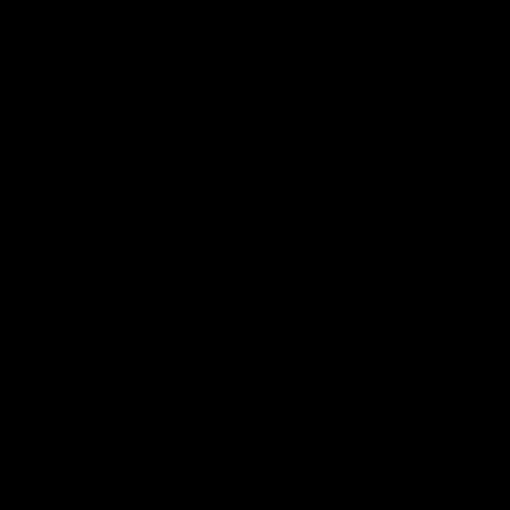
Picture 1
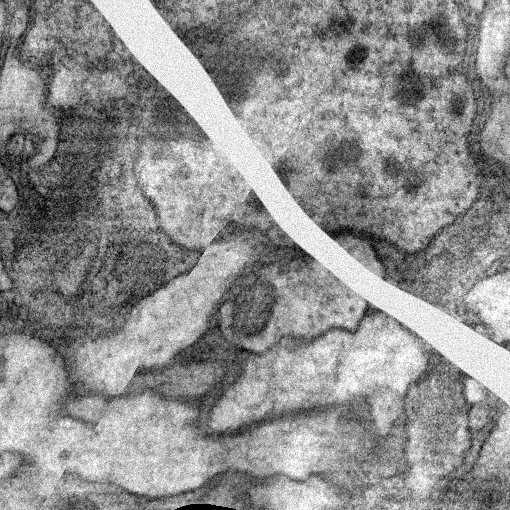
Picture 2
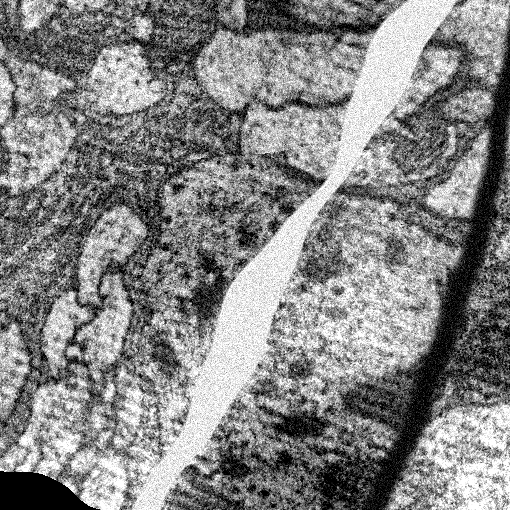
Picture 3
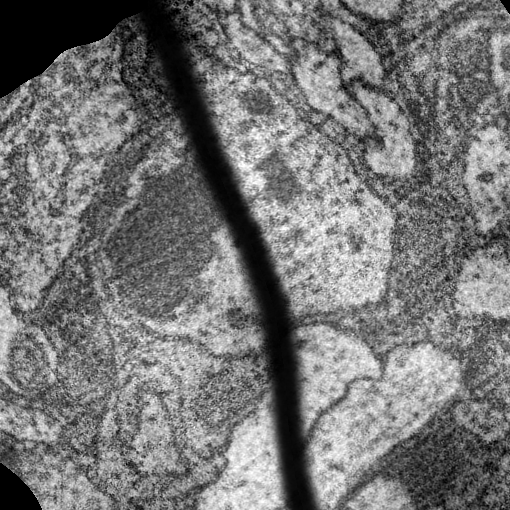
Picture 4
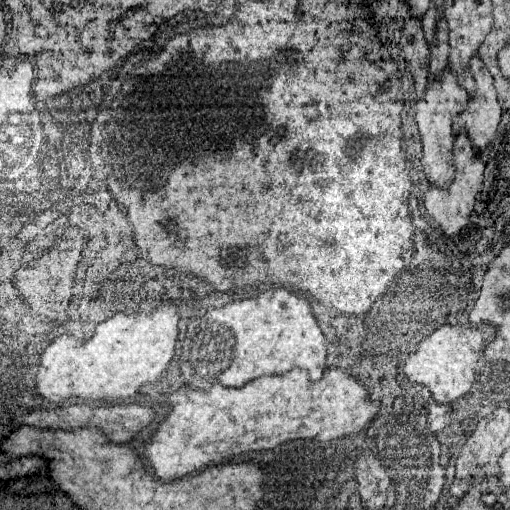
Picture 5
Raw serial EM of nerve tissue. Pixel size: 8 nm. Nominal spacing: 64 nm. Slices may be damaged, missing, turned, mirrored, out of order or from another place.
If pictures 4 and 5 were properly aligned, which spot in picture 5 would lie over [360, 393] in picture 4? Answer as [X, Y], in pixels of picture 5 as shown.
[296, 379]

